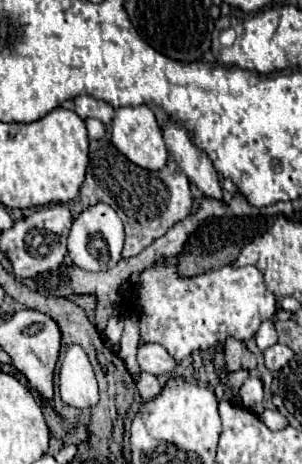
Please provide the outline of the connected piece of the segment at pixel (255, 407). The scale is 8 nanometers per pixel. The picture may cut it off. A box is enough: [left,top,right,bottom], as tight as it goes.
[239,375,263,415]

